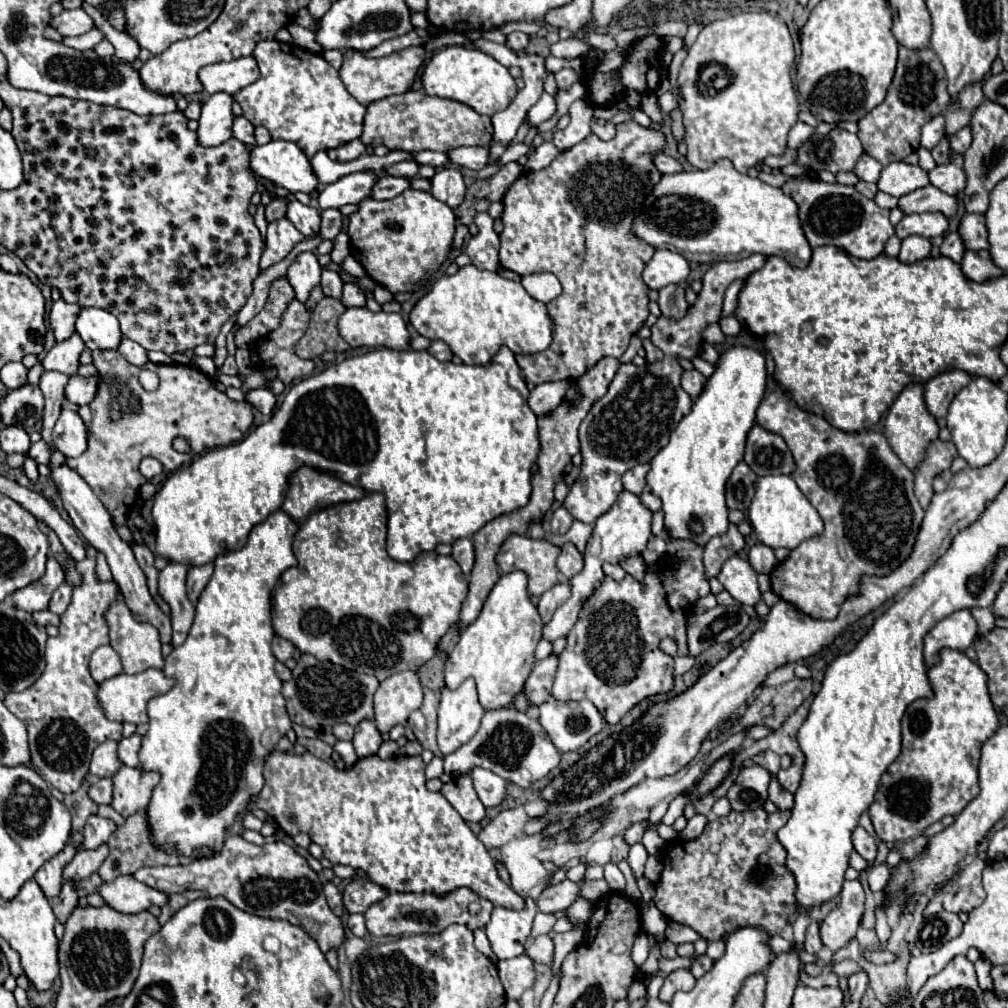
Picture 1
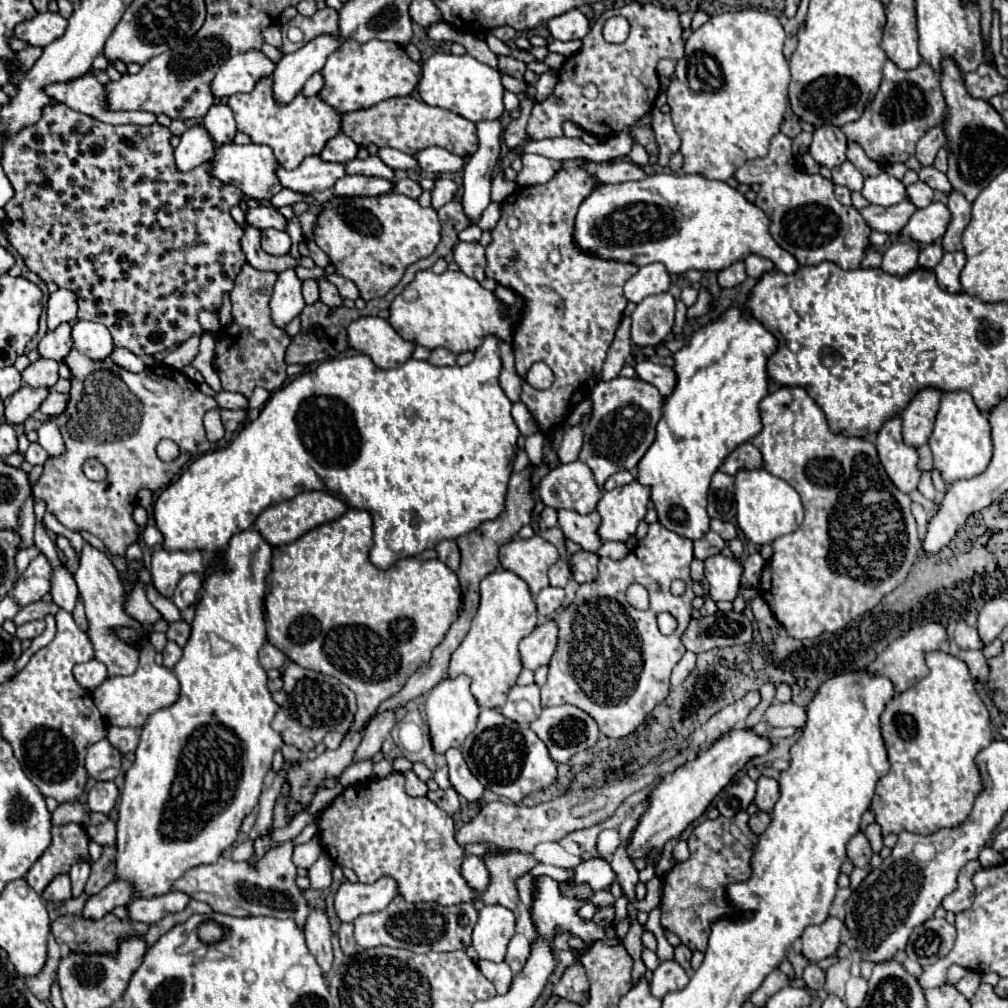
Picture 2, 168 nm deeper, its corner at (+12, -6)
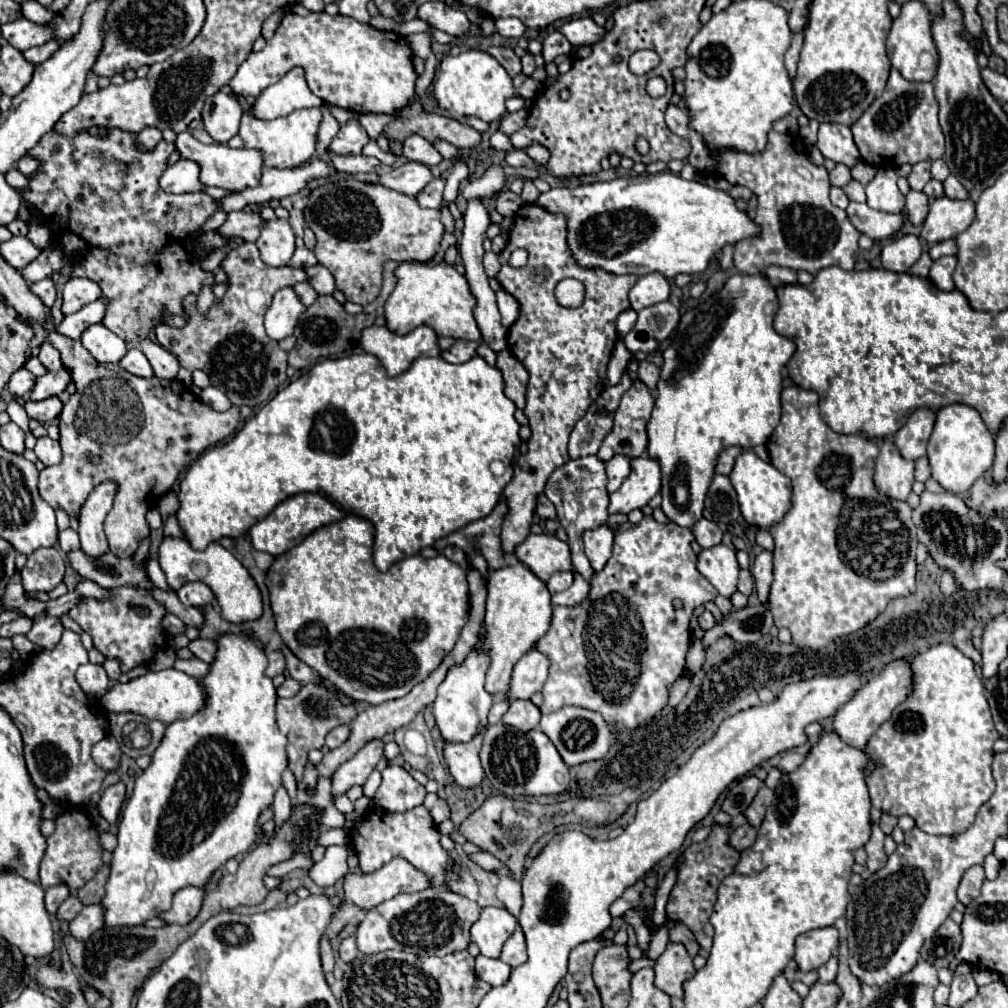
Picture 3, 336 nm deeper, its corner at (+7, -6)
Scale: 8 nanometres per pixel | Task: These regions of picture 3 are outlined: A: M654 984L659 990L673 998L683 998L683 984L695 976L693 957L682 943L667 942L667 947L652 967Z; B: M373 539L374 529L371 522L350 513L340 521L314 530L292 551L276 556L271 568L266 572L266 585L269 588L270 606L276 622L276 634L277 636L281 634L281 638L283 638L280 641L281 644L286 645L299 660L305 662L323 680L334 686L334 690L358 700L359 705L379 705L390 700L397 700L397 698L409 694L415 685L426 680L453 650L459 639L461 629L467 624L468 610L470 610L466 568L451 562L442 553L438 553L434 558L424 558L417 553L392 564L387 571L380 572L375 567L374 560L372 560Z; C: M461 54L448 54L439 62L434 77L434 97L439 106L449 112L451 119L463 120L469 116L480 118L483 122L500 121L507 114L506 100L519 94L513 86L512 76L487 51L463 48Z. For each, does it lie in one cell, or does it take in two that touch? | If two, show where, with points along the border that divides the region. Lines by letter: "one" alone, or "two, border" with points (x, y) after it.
A: one
B: one
C: one

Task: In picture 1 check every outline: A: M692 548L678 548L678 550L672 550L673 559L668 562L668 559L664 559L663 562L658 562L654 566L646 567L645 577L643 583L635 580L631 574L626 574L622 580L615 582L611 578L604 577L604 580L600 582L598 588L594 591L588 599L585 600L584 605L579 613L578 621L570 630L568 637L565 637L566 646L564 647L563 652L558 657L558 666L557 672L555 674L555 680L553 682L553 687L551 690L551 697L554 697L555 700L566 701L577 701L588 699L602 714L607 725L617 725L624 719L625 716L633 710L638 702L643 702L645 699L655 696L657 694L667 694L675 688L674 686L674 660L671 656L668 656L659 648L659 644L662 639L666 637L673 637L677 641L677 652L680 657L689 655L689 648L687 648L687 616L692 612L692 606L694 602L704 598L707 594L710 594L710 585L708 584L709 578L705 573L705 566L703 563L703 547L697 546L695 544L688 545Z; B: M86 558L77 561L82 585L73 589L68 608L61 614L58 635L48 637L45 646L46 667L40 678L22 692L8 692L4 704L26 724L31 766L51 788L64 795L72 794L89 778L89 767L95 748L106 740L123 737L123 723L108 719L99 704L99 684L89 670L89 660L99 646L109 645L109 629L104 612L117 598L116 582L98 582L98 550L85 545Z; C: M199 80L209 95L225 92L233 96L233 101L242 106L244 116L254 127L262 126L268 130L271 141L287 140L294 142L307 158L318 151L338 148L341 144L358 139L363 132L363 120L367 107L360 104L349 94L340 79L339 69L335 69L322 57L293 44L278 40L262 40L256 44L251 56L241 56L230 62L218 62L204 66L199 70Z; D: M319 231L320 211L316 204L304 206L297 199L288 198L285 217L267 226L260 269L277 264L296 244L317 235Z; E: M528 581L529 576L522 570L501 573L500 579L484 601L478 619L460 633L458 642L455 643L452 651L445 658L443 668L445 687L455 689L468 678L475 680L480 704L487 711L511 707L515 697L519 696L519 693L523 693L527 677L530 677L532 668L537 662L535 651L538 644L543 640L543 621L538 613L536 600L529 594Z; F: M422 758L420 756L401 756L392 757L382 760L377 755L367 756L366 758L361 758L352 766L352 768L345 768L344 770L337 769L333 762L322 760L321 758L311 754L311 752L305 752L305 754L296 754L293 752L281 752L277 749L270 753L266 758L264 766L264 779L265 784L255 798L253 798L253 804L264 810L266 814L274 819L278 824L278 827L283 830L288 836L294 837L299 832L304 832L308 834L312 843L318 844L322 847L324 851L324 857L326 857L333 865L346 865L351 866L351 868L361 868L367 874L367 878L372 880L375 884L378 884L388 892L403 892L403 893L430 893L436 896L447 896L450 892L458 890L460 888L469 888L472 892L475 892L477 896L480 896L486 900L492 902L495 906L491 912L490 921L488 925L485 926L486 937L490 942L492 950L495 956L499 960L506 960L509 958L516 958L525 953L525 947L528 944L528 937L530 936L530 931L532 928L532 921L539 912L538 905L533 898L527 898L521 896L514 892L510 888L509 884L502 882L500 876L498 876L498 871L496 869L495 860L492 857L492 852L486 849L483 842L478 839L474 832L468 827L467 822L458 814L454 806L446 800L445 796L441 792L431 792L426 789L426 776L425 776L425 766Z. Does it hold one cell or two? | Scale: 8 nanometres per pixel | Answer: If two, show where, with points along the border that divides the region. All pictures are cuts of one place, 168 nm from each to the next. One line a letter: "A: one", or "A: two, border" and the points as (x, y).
A: one
B: one
C: two, border (251, 56), (258, 66), (258, 78), (242, 87), (233, 97)
D: two, border (284, 217), (295, 227), (305, 238)
E: one
F: two, border (525, 897), (524, 904), (520, 909), (511, 909), (500, 905), (495, 906)

